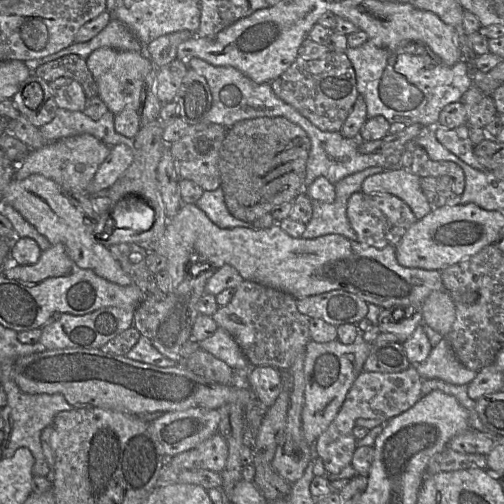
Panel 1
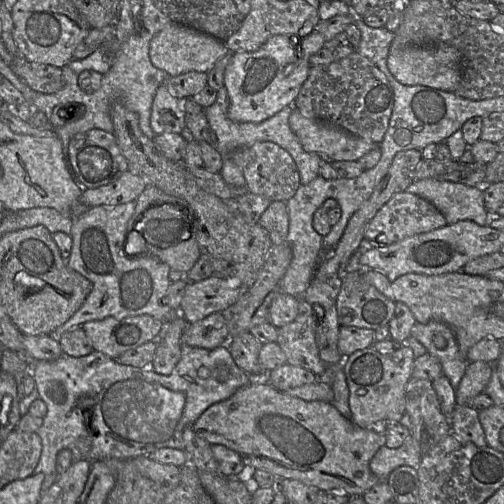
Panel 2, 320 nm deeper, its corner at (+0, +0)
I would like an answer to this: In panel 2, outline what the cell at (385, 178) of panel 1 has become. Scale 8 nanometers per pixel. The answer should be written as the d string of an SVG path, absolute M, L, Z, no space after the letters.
M426 178L413 181L406 192L413 193L433 204L443 213L449 225L458 221L469 220L481 226L489 226L489 219L494 218L488 215L485 208L482 187L470 187L460 183Z

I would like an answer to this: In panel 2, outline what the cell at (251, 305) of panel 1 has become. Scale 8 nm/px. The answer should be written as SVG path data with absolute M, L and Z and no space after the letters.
M299 297L298 302L296 318L291 323L277 328L276 343L286 355L286 364L308 369L320 377L328 368L321 360L316 344L316 315L303 297Z

